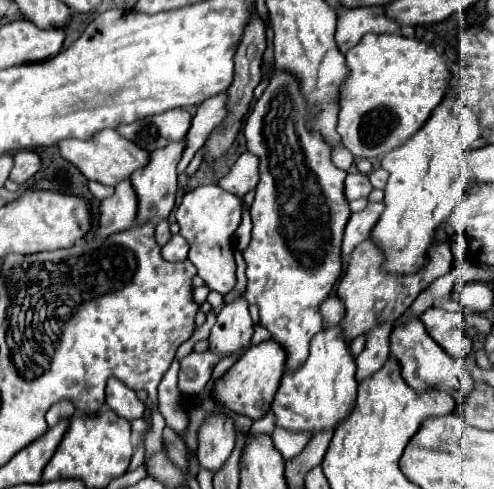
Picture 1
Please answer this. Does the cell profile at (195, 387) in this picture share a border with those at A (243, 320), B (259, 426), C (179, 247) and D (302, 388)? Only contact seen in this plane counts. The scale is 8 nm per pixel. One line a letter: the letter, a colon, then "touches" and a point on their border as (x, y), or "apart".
A: touches (215, 352)
B: apart
C: apart
D: apart

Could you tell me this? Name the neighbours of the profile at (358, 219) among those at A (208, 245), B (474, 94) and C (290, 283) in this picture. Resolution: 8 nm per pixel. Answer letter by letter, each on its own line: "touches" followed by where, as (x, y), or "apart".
A: apart
B: touches (378, 219)
C: touches (342, 239)

